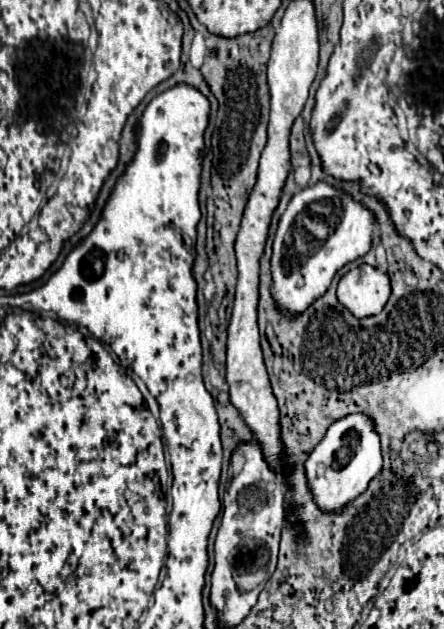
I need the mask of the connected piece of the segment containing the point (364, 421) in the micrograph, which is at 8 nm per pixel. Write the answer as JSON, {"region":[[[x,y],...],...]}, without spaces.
{"region":[[[354,413],[332,423],[326,437],[314,447],[314,451],[304,461],[312,501],[324,513],[342,513],[350,501],[354,501],[366,491],[368,483],[380,473],[380,469],[380,437],[374,431],[372,419],[368,419],[362,413]]]}

